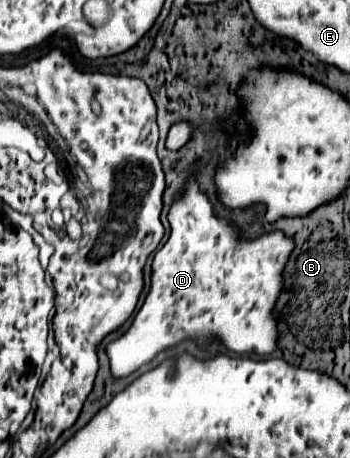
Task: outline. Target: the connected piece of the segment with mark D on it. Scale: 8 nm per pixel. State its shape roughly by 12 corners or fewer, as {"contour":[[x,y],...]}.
{"contour":[[196,182],[106,350],[132,374],[184,338],[276,350],[292,240],[238,240]]}

